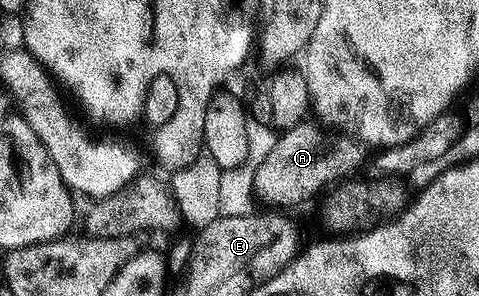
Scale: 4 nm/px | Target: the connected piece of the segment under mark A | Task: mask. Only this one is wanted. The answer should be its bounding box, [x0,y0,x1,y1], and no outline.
[252,122,360,210]

